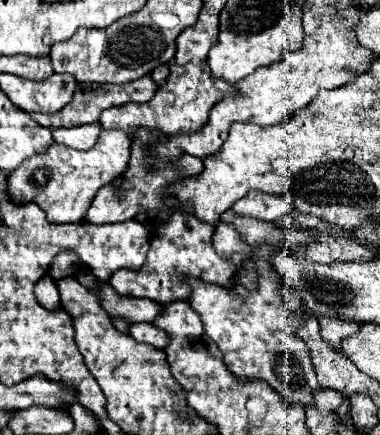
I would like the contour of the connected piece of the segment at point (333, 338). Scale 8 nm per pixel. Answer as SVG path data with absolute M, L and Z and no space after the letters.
M318 316L320 322L320 330L322 330L322 338L334 346L336 350L340 350L340 342L342 338L346 338L348 334L356 332L360 322L348 322L348 320L340 320L340 318L330 318L330 316Z

